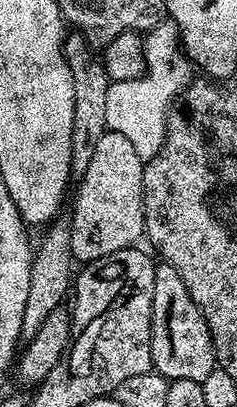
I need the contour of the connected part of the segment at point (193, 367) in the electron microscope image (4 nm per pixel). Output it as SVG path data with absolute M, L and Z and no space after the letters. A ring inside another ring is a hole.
M159 264L154 271L154 294L152 295L152 363L153 372L164 375L170 381L192 379L201 383L212 375L216 367L214 344L208 331L208 323L196 307L188 287L180 279L176 267Z

